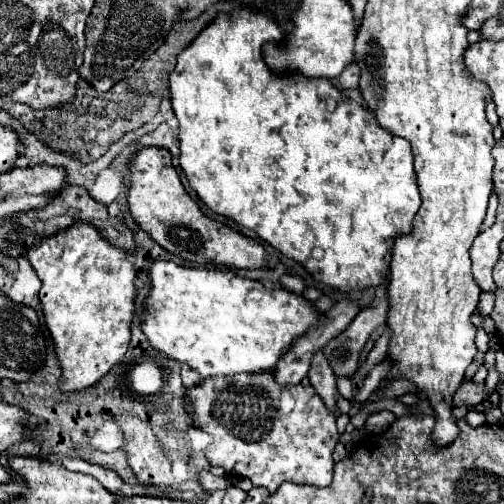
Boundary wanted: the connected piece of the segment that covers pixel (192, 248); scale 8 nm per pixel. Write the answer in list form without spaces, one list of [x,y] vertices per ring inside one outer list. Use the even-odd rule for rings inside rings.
[[[147,147],[137,153],[135,159],[131,159],[131,189],[127,193],[129,209],[133,219],[169,253],[191,261],[191,263],[215,263],[215,265],[225,265],[231,269],[267,269],[267,253],[263,245],[235,229],[231,229],[225,223],[219,223],[211,217],[207,217],[199,205],[193,201],[193,197],[185,191],[173,163],[171,163],[171,153],[163,147]]]

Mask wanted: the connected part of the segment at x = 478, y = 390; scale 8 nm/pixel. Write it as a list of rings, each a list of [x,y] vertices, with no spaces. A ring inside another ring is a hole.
[[[467,381],[463,383],[457,393],[453,395],[453,405],[459,407],[459,405],[477,405],[481,403],[483,399],[487,397],[487,389],[485,385],[475,385],[473,381]]]

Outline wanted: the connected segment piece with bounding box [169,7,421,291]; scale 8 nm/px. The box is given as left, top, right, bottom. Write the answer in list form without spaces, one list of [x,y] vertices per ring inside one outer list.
[[[241,7],[239,11],[231,13],[219,13],[207,29],[203,29],[189,47],[185,47],[179,57],[177,65],[169,77],[171,87],[171,103],[175,117],[179,119],[179,147],[181,147],[181,169],[187,175],[189,185],[197,191],[199,199],[215,213],[235,219],[239,225],[253,229],[263,241],[271,243],[275,249],[279,249],[285,257],[291,257],[299,261],[317,281],[339,289],[363,289],[363,287],[377,287],[383,281],[383,275],[389,271],[389,257],[393,247],[393,237],[397,233],[409,233],[411,231],[411,219],[421,207],[421,195],[419,185],[413,169],[413,151],[411,145],[387,129],[383,129],[375,117],[363,117],[363,107],[355,101],[347,99],[339,87],[333,85],[327,77],[305,77],[301,73],[275,73],[265,63],[263,47],[267,43],[283,43],[287,39],[285,29],[279,27],[275,17],[271,17],[271,11],[253,11],[251,7]]]

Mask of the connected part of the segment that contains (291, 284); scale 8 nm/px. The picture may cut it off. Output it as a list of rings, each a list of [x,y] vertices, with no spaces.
[[[283,275],[281,277],[281,285],[285,289],[293,291],[293,293],[299,293],[299,295],[305,291],[305,281],[301,277],[297,277],[297,275]]]

